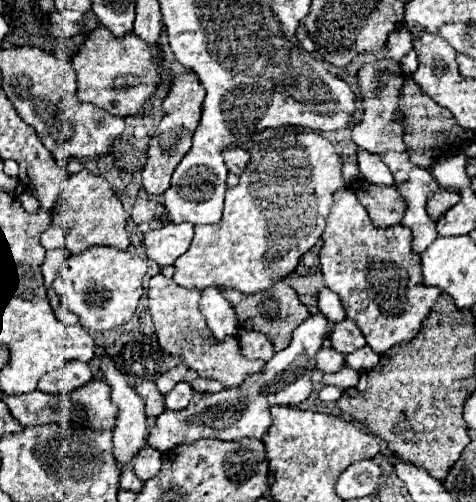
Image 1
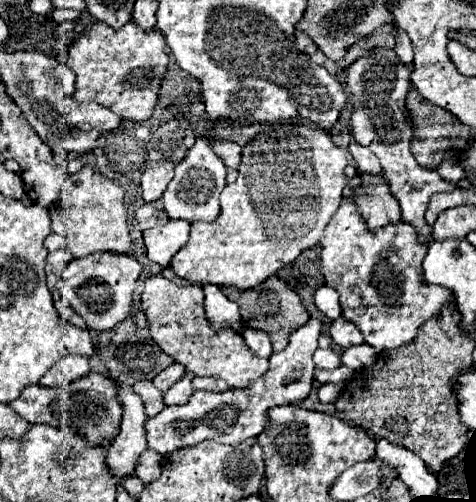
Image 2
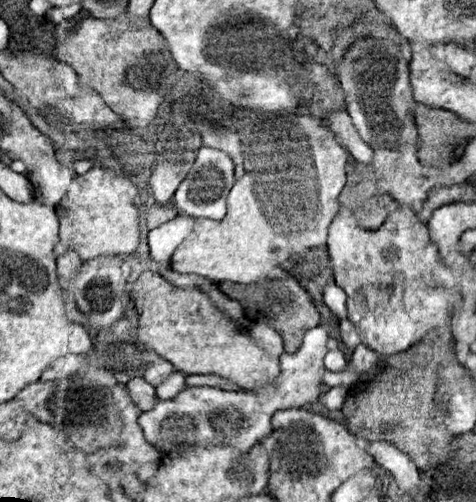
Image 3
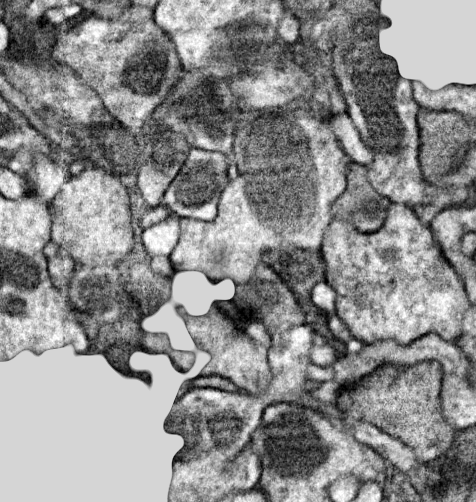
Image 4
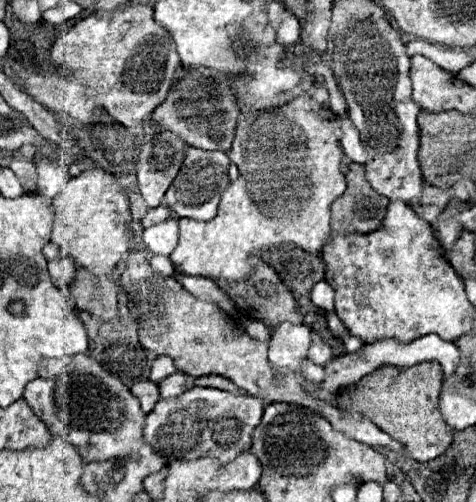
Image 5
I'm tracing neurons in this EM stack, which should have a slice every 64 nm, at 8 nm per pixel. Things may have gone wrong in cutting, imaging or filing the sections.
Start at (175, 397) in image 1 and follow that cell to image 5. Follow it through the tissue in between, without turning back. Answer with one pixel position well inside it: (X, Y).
(174, 386)

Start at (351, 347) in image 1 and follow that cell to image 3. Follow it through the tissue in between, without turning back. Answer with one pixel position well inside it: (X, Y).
(349, 334)

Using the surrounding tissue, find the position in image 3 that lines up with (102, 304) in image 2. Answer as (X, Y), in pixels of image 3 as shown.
(103, 304)

